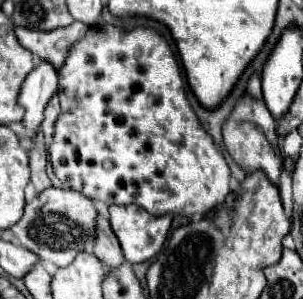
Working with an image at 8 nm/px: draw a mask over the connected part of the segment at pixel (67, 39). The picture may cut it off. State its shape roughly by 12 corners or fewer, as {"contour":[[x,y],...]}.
{"contour":[[80,22],[52,32],[16,26],[16,38],[60,72],[70,48],[90,28]]}

